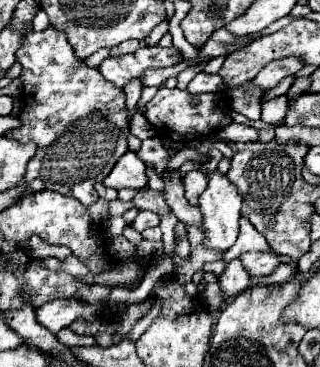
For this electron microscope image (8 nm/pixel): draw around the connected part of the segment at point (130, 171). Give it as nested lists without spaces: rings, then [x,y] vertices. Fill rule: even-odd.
[[[126,151],[102,183],[112,189],[124,189],[124,185],[132,185],[130,189],[142,189],[148,185],[146,165],[132,151]]]

